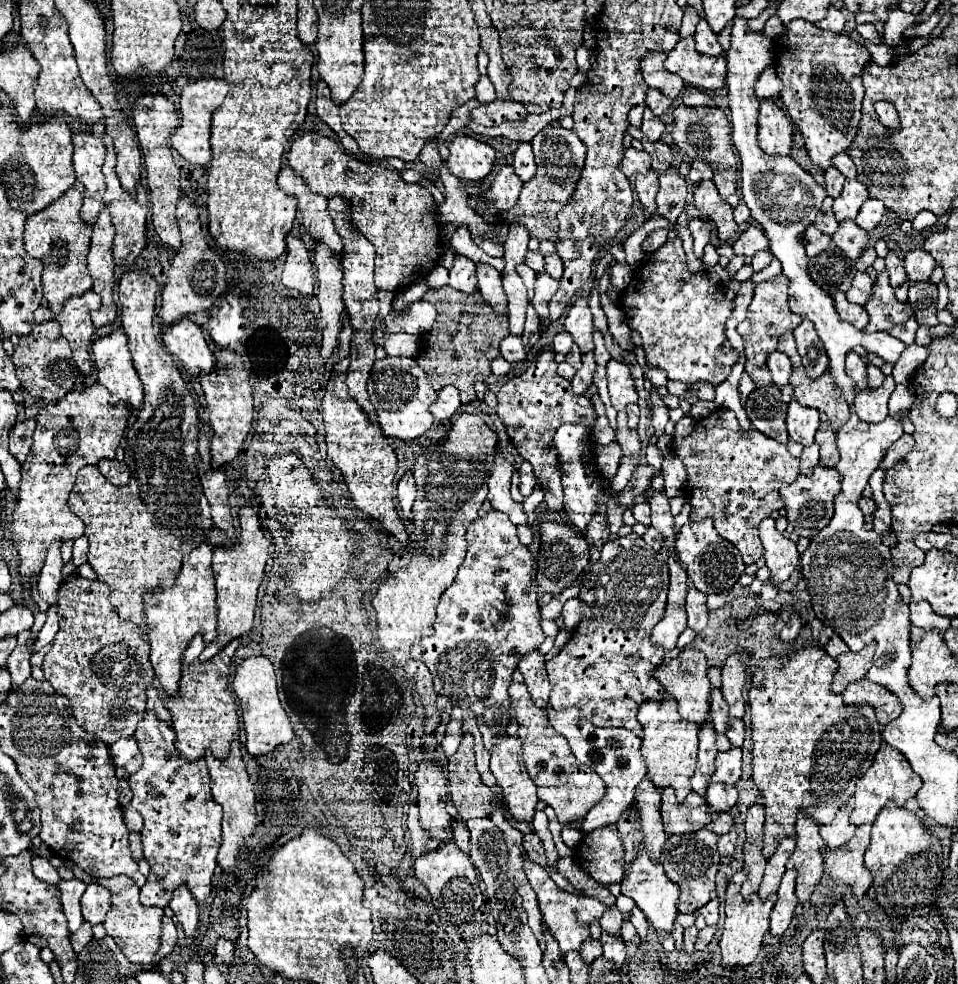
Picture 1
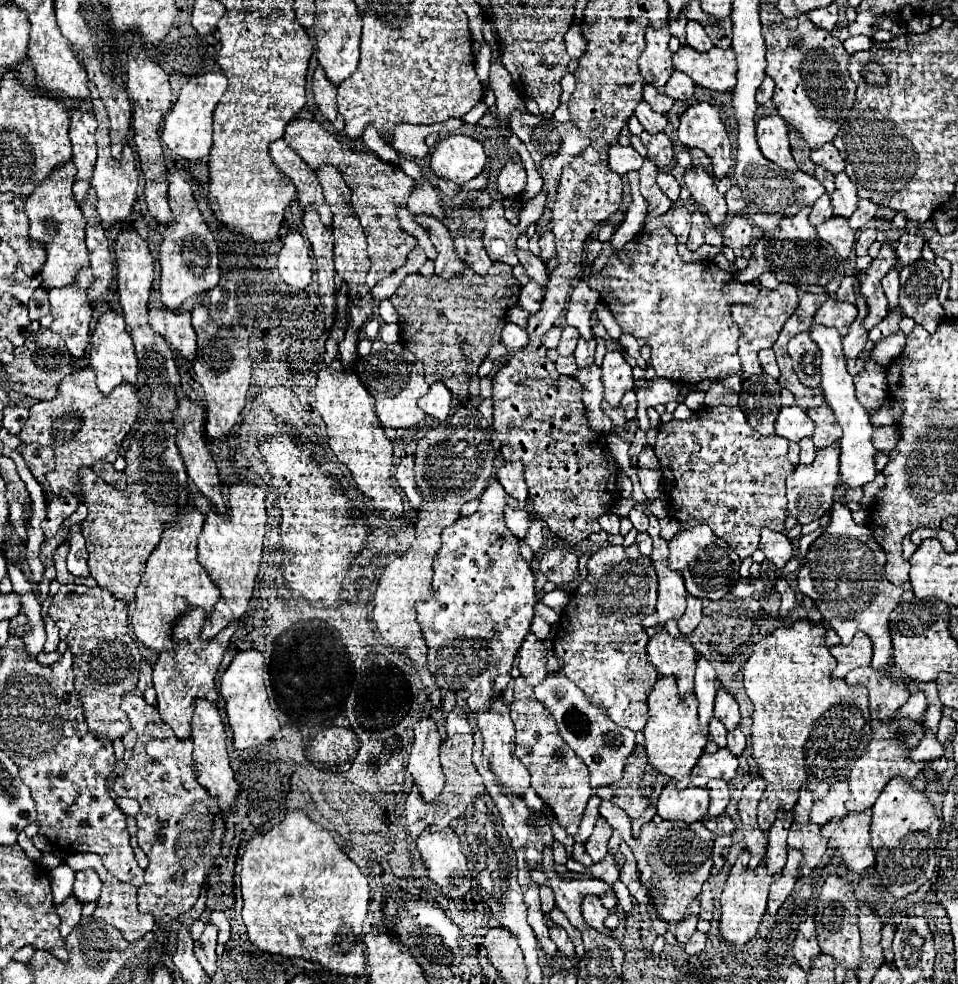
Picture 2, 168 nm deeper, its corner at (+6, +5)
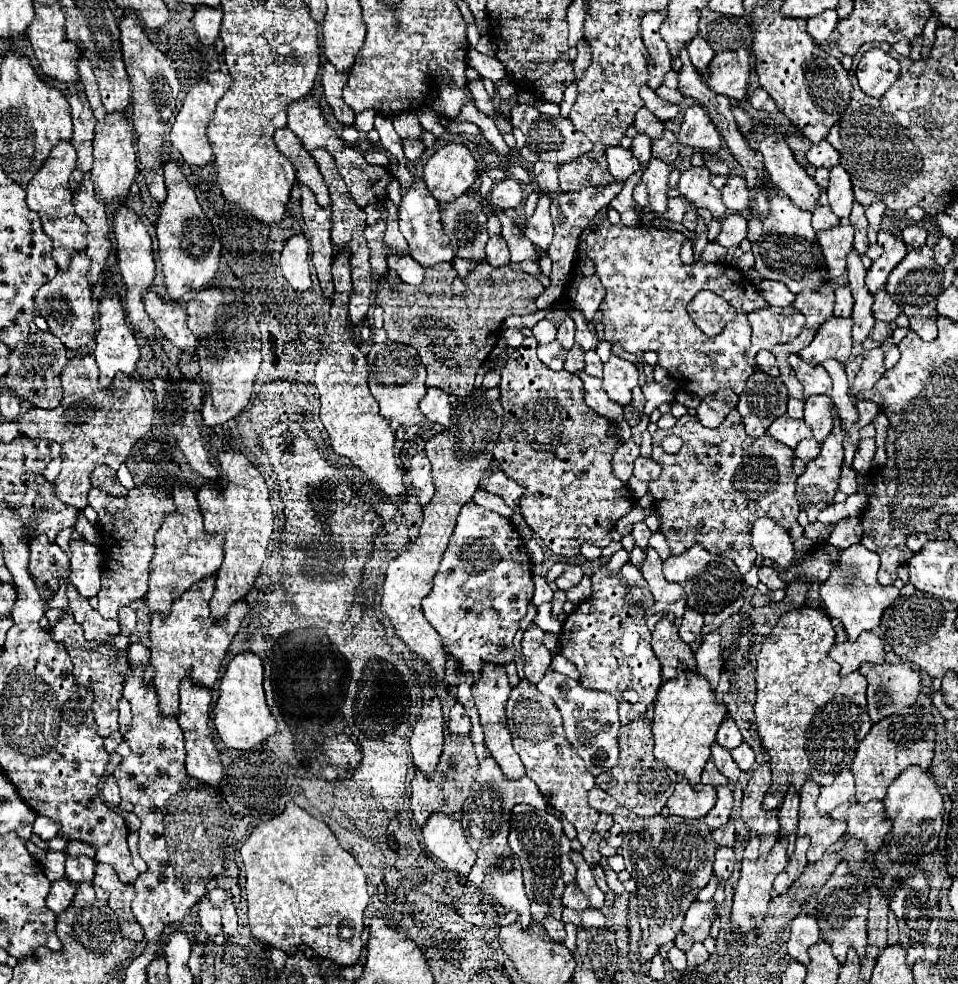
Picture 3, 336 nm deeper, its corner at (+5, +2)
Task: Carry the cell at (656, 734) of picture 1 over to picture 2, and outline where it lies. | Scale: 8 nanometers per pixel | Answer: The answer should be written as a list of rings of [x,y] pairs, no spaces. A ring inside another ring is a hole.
[[[674,676],[658,678],[654,690],[648,696],[648,708],[650,718],[644,726],[646,742],[644,748],[648,752],[648,762],[662,774],[674,778],[678,782],[678,788],[688,788],[690,784],[690,772],[698,758],[704,752],[704,746],[708,742],[706,734],[698,728],[698,700],[694,692],[690,696],[680,696],[678,686],[674,684]]]

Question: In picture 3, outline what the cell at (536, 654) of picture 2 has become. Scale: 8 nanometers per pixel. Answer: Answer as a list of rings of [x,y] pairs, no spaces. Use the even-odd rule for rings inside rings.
[[[531,623],[521,641],[523,655],[525,655],[523,673],[531,683],[539,683],[551,663],[551,651],[543,645],[543,637],[545,633],[535,623]]]

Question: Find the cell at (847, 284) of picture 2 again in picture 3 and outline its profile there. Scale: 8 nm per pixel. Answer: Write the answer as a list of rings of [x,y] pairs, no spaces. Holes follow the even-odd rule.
[[[847,285],[839,287],[835,291],[837,299],[835,299],[835,315],[841,315],[841,317],[851,317],[851,311],[853,311],[853,297],[851,297],[851,289]]]

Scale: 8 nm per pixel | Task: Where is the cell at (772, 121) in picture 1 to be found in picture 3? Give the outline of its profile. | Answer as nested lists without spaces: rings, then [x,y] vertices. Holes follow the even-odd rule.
[[[773,133],[759,141],[759,151],[763,155],[765,171],[769,173],[771,183],[783,191],[791,201],[795,201],[797,207],[809,209],[817,205],[817,197],[821,189],[817,183],[805,173],[803,167],[795,161],[785,135]]]

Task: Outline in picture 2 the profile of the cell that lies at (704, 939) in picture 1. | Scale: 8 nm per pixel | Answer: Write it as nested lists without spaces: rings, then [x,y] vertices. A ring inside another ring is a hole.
[[[694,932],[690,936],[690,940],[684,944],[684,952],[686,954],[700,954],[706,946],[706,934],[704,932]]]

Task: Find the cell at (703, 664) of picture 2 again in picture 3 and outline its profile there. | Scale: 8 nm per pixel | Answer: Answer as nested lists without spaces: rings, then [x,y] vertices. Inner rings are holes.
[[[709,633],[701,647],[695,651],[695,661],[697,661],[697,673],[703,675],[711,689],[717,689],[719,675],[723,671],[723,661],[721,661],[721,637],[719,633]]]

